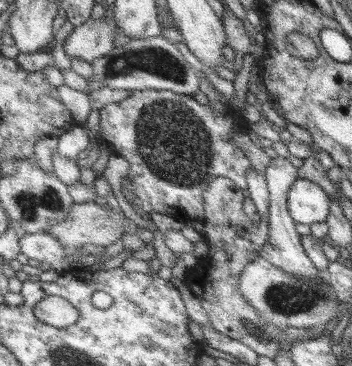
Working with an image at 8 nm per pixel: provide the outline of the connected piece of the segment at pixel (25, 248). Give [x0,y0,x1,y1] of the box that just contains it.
[20,231,71,274]

